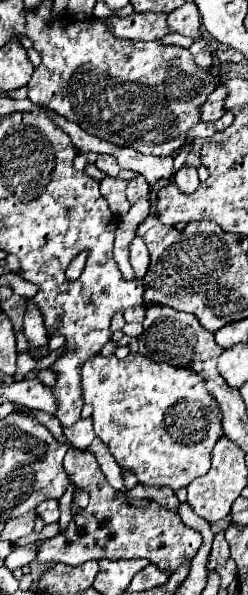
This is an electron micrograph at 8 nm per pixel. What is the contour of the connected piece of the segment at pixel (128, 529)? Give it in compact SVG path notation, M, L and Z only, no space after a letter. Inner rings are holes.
M70 449L64 457L64 469L68 477L90 493L90 503L76 515L68 529L42 541L34 541L36 545L36 561L38 563L64 563L64 565L82 565L90 559L136 559L146 557L160 569L176 571L182 561L192 559L202 545L202 537L198 531L186 527L176 513L170 513L158 503L150 503L148 507L134 507L128 503L120 503L116 499L116 491L106 481L104 473L96 457L82 449Z

